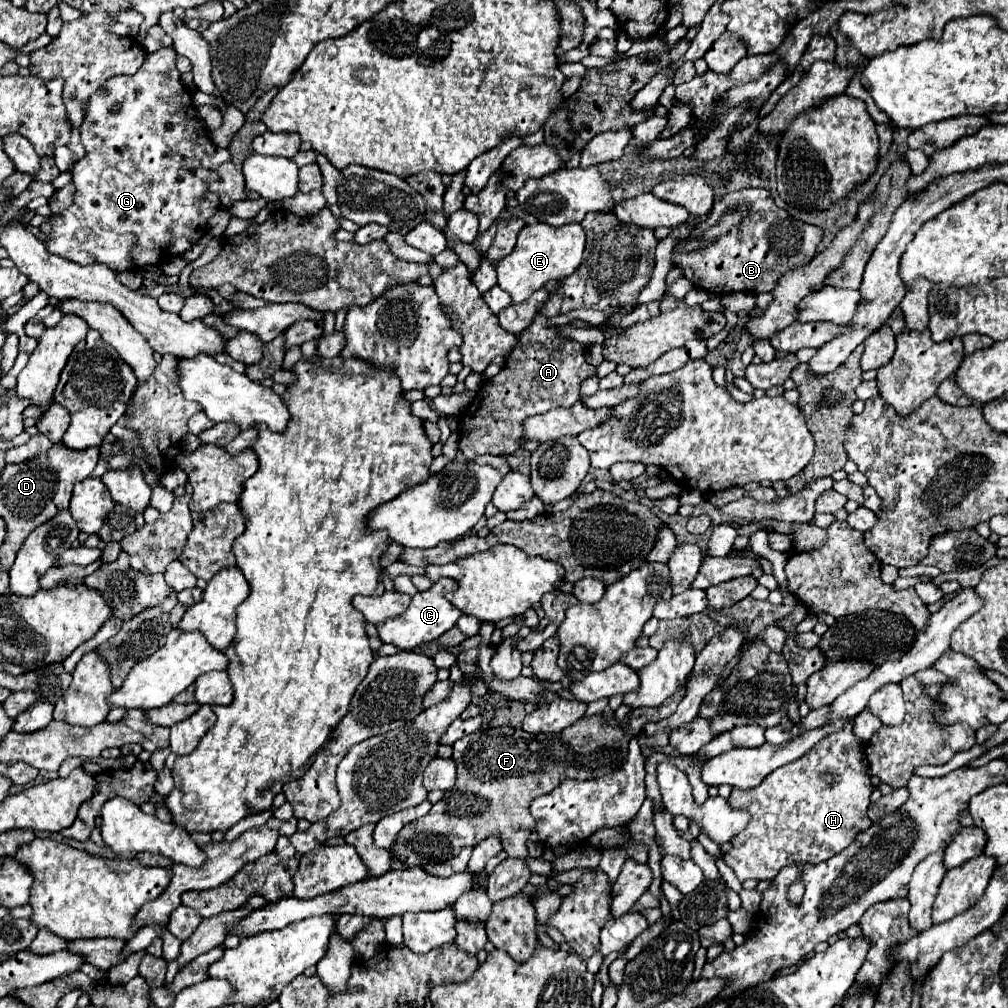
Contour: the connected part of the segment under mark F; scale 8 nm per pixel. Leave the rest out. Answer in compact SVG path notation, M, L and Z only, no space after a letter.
M679 690L657 708L637 708L631 710L627 722L629 728L623 730L615 720L605 722L601 716L581 718L573 726L557 734L529 734L525 730L515 730L511 726L487 728L475 734L463 736L453 744L457 782L445 792L443 800L437 802L427 816L407 824L393 846L393 856L399 858L407 868L425 866L427 862L445 862L455 858L465 846L475 846L481 840L497 834L503 850L511 858L525 858L532 873L549 875L550 879L563 884L574 884L591 868L577 868L556 874L553 864L544 858L529 859L526 842L535 830L535 818L531 818L529 806L535 798L551 792L563 780L591 780L619 770L627 760L627 744L633 734L641 732L641 726L649 720L663 720L671 716L681 702L685 690Z

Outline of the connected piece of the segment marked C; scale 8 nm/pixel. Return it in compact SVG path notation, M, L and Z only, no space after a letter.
M441 578L429 590L417 592L413 596L409 608L399 618L389 618L387 622L381 622L377 626L379 638L385 644L395 644L395 646L399 646L403 650L413 650L415 646L421 646L425 642L435 640L437 636L441 636L443 632L453 628L455 622L461 616L461 612L455 610L455 606L451 606L451 602L447 602L447 598L445 598L445 594L451 592L451 590L455 590L455 580L453 578Z

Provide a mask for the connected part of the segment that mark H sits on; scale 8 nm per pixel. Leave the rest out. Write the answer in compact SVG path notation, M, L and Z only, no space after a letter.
M847 724L843 730L823 738L823 742L817 742L799 760L773 770L759 786L751 790L733 788L727 800L729 806L735 810L747 810L751 814L751 822L743 834L735 834L735 838L731 838L733 848L723 856L723 860L729 868L733 868L741 882L747 878L771 880L787 864L817 864L829 860L831 856L839 854L839 850L847 848L857 832L863 832L873 824L867 816L871 792L873 786L865 772L861 742L853 736L851 724Z

